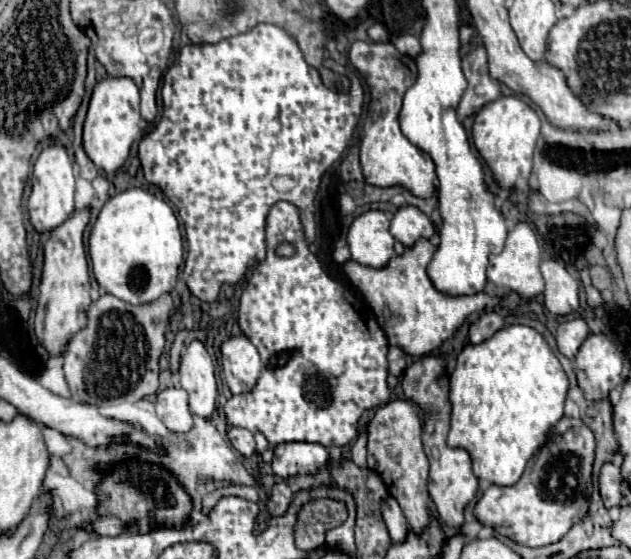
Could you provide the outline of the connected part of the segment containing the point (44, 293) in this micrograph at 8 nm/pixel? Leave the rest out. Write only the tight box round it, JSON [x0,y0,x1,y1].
[35,210,91,356]

